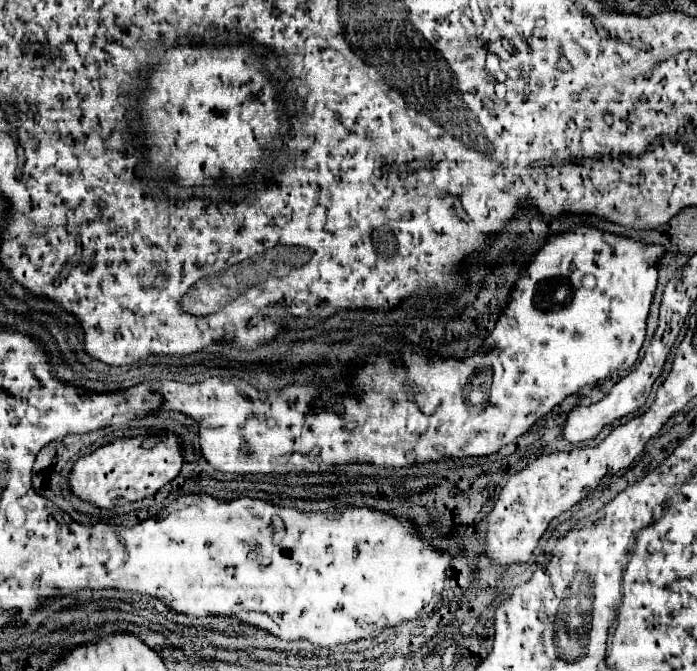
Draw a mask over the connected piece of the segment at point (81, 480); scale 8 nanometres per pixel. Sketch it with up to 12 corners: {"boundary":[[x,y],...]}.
{"boundary":[[174,433],[116,439],[80,457],[72,495],[112,509],[176,479]]}

